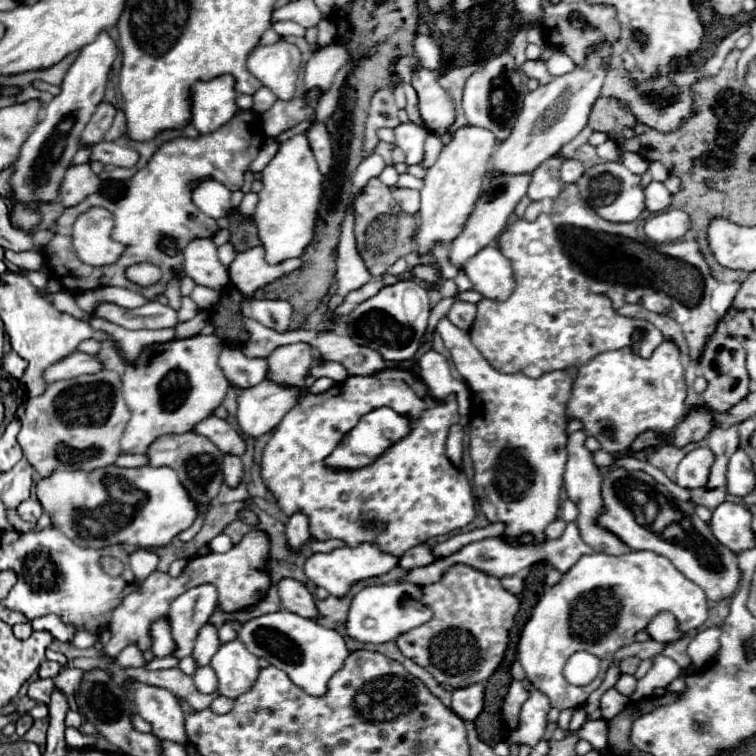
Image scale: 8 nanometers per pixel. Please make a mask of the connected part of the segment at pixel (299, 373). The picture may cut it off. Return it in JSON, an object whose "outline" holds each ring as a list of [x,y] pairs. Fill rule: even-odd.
{"outline":[[[308,343],[282,345],[274,349],[266,357],[266,361],[270,365],[270,373],[266,375],[266,379],[282,387],[298,389],[298,399],[302,399],[308,393],[306,375],[312,367],[312,347]]]}

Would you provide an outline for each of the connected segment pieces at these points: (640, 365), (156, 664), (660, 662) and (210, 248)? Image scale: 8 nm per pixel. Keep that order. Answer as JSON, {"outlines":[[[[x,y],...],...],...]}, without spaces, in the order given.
{"outlines":[[[[664,341],[648,359],[634,355],[632,349],[626,347],[600,353],[578,369],[566,415],[580,419],[586,433],[600,441],[602,451],[594,453],[598,467],[610,465],[610,453],[614,451],[628,453],[630,443],[640,433],[648,429],[666,433],[678,423],[686,411],[686,385],[682,381],[682,373],[682,357],[678,347],[670,341]]],[[[172,656],[168,657],[155,657],[153,660],[146,663],[144,668],[148,670],[158,670],[158,669],[168,669],[168,668],[177,668],[178,659]]],[[[658,655],[654,661],[652,661],[652,667],[650,671],[638,681],[634,693],[628,697],[630,701],[634,701],[636,697],[644,699],[644,697],[650,697],[654,693],[654,689],[664,689],[670,681],[674,681],[676,677],[680,675],[680,665],[676,665],[672,659],[664,657],[664,655]]],[[[198,237],[184,249],[184,273],[210,289],[224,289],[230,279],[226,267],[218,259],[218,247],[210,237]]]]}

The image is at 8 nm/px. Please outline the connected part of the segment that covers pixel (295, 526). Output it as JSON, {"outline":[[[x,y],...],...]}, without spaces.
{"outline":[[[294,513],[286,525],[286,545],[292,553],[300,553],[302,547],[310,541],[308,517],[304,513]]]}

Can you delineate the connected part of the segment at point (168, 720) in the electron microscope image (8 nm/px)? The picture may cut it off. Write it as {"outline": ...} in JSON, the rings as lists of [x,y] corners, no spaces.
{"outline":[[[138,681],[130,683],[130,693],[134,697],[136,713],[152,725],[152,735],[160,741],[172,741],[188,745],[186,737],[186,715],[178,699],[160,687],[150,687]]]}

